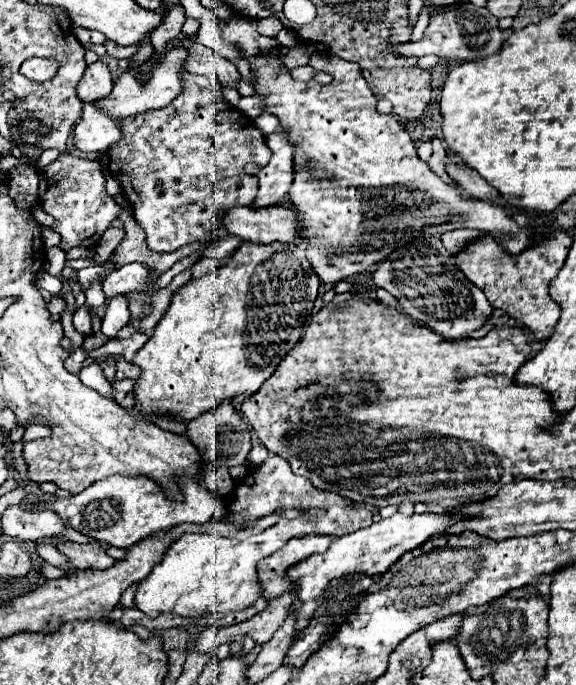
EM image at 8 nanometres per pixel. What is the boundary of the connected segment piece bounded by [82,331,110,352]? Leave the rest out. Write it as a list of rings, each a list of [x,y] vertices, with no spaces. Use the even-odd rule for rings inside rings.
[[[101,331],[94,332],[91,335],[94,335],[94,336],[87,336],[84,339],[84,342],[82,344],[82,347],[87,352],[92,351],[96,348],[100,348],[101,346],[103,346],[105,344],[106,340],[110,339],[106,335],[104,335]]]

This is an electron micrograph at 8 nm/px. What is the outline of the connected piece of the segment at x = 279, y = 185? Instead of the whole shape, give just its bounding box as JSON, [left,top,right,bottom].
[252,132,294,208]

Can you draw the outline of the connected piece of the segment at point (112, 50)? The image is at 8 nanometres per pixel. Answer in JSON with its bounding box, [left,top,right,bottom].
[104,40,138,58]

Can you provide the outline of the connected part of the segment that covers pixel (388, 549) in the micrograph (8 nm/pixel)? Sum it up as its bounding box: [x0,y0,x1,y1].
[288,514,448,634]

